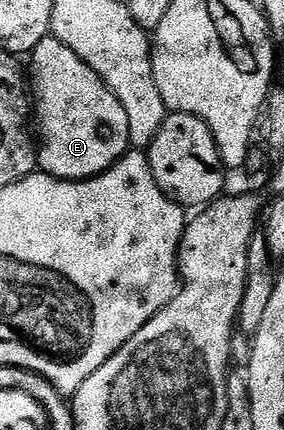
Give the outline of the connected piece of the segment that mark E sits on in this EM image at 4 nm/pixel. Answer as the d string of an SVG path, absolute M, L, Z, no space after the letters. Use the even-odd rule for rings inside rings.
M51 34L45 36L43 42L39 42L39 46L35 46L28 60L27 72L31 77L31 96L35 101L35 128L39 133L37 162L40 171L46 176L54 176L57 180L80 182L113 167L130 147L127 112L122 103L115 98L99 76L84 64L79 54L75 54L75 50L63 46L63 42L59 42Z

